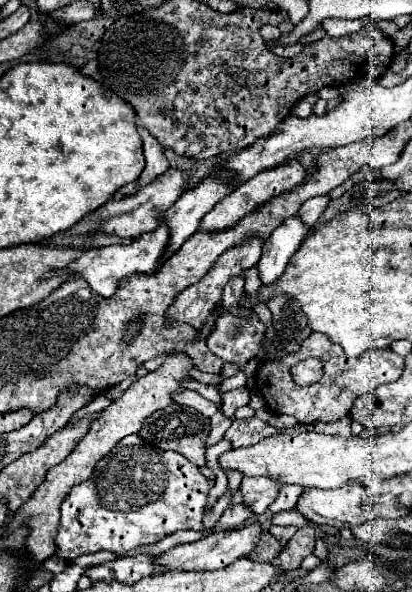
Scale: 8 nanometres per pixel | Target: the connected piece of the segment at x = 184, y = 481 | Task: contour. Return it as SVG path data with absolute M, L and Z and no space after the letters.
M130 434L98 462L96 474L74 486L62 502L56 556L74 560L98 550L124 556L178 530L202 530L202 516L212 486L214 480L204 476L188 458L148 446L138 434Z

